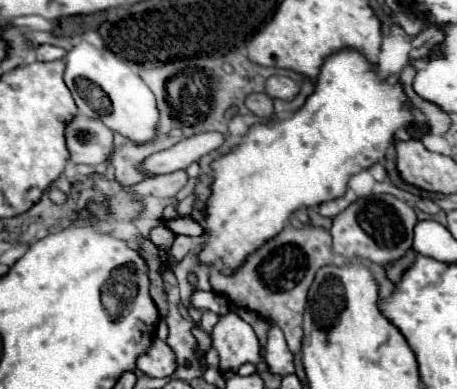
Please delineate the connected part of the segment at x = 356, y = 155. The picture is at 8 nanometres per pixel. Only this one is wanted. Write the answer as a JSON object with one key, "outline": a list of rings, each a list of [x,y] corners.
{"outline":[[[345,47],[329,55],[317,75],[315,91],[307,97],[305,105],[293,113],[293,117],[273,125],[253,125],[241,145],[211,165],[215,181],[211,185],[213,195],[207,201],[207,219],[203,223],[207,245],[199,259],[203,263],[217,265],[223,273],[233,273],[249,253],[257,251],[257,247],[283,229],[291,213],[301,207],[317,207],[319,203],[345,195],[349,177],[379,163],[397,129],[411,123],[415,123],[415,117],[399,81],[381,79],[375,65],[357,49]]]}

